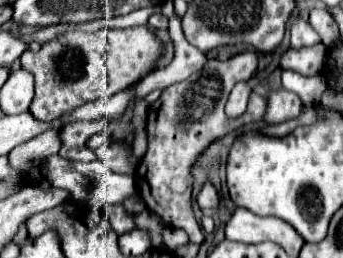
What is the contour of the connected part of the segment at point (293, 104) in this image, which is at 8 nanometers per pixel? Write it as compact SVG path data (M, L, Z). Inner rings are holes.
M279 87L275 91L269 91L267 95L267 111L263 115L263 121L273 125L273 123L283 123L287 119L293 119L301 113L301 99L287 91L285 87Z

